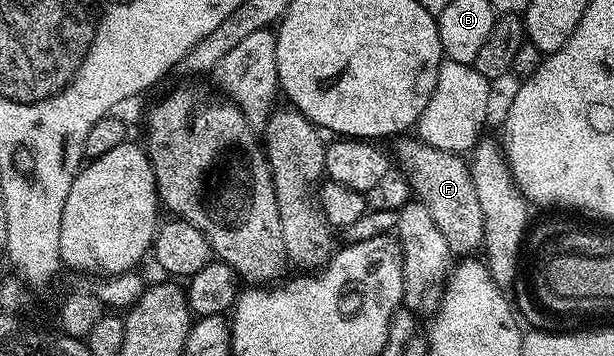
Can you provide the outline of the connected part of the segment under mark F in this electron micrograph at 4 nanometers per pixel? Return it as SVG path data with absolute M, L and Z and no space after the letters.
M415 136L409 137L398 141L397 152L412 195L427 208L431 220L443 233L450 253L455 256L472 255L469 253L478 251L484 243L485 221L468 161L458 153L435 148Z

